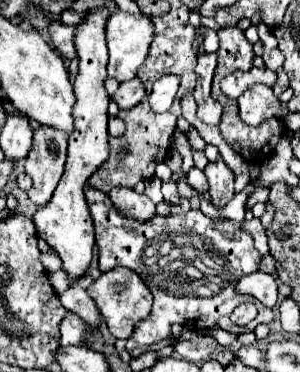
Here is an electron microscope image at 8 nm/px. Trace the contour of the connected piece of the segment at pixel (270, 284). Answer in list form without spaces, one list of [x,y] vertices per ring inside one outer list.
[[[253,272],[253,274],[243,276],[237,282],[235,292],[237,294],[249,294],[269,308],[273,308],[273,304],[277,302],[277,296],[279,296],[275,278],[271,274],[265,274],[265,272]]]

